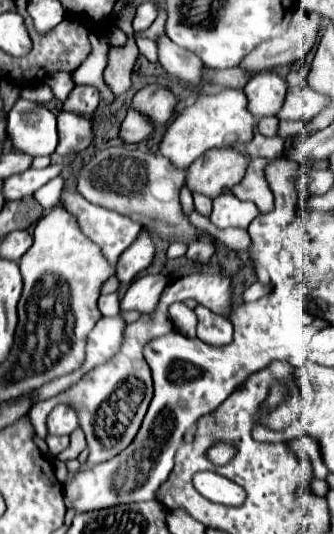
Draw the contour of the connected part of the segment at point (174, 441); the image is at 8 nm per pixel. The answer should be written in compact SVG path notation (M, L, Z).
M272 293L258 299L258 301L238 305L230 320L234 327L234 341L224 349L216 349L212 345L206 345L200 339L190 339L178 331L170 331L168 335L162 335L146 345L144 357L146 357L146 363L150 365L152 377L154 377L154 399L150 403L146 419L140 427L140 433L136 435L136 441L132 441L132 445L128 445L128 449L124 449L112 461L84 469L84 471L76 473L70 483L64 483L62 497L64 497L64 505L68 509L74 509L76 513L86 513L86 511L108 509L108 507L114 507L120 503L136 503L136 501L154 499L156 489L168 479L168 475L174 467L174 453L180 447L182 429L190 429L202 415L208 415L214 409L218 409L218 405L226 397L230 397L232 391L240 383L244 383L248 375L268 367L274 359L288 363L288 345L284 341L290 337L284 337L280 333L276 297Z

